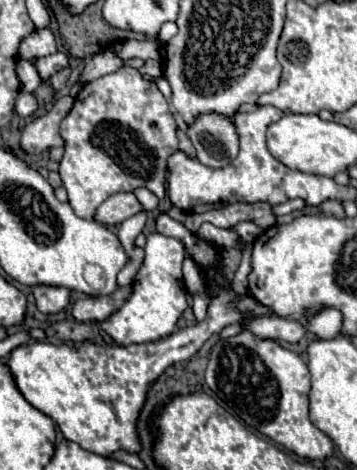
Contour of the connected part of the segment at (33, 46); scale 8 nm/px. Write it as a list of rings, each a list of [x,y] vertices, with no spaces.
[[[44,28],[44,30],[32,32],[30,36],[26,36],[22,40],[18,56],[24,58],[24,60],[36,60],[36,58],[48,56],[48,54],[54,54],[54,52],[56,52],[56,40],[54,40],[52,32],[48,32]]]

